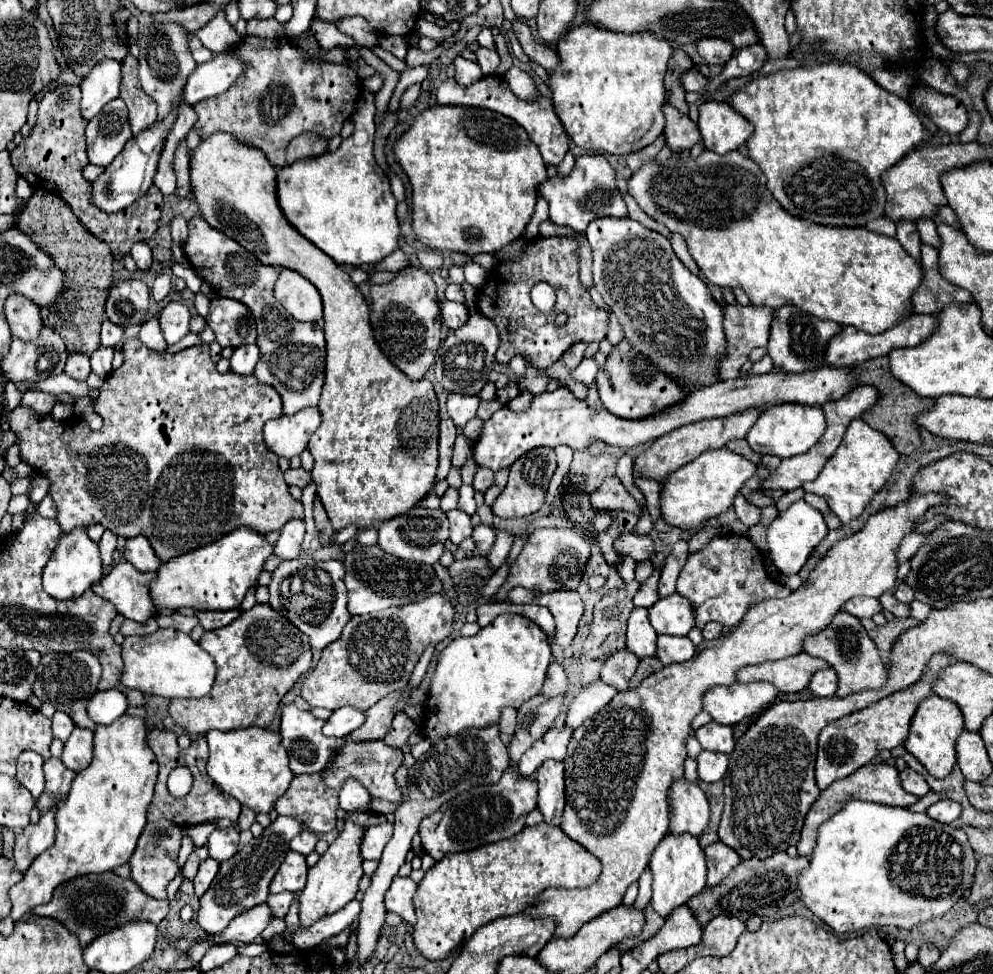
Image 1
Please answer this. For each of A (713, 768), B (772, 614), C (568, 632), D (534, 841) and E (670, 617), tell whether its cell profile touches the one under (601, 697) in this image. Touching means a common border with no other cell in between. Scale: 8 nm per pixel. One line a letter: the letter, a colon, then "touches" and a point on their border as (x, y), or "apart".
A: apart
B: touches (595, 713)
C: apart
D: apart
E: apart

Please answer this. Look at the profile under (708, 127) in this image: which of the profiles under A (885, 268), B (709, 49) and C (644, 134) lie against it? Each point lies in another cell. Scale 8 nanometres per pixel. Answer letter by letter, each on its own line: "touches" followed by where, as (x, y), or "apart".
A: touches (719, 153)
B: apart
C: apart

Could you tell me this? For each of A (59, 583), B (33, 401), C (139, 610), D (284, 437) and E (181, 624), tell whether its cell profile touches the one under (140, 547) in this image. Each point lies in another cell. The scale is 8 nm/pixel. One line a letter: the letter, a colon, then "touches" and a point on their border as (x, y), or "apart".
A: apart
B: apart
C: touches (137, 568)
D: apart
E: apart

